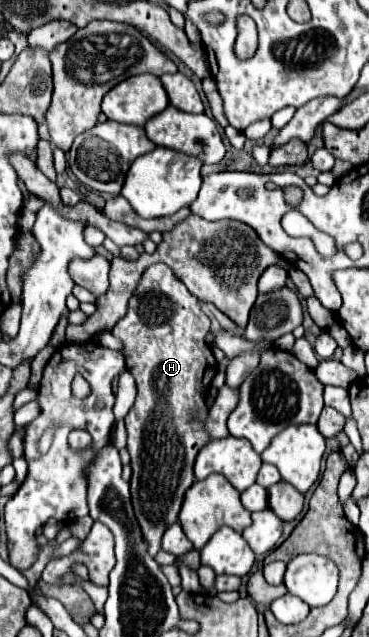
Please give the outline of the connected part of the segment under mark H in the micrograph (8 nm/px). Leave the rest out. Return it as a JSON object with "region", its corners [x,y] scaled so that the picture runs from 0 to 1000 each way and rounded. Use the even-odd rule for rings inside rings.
{"region":[[[423,413],[388,429],[360,466],[350,469],[344,495],[301,516],[301,523],[333,535],[344,579],[371,598],[371,630],[339,655],[339,670],[344,670],[344,705],[355,711],[360,733],[355,783],[366,812],[382,824],[388,846],[398,846],[409,874],[420,874],[420,868],[436,862],[436,843],[453,834],[453,827],[480,818],[496,777],[528,755],[523,727],[539,705],[572,692],[550,670],[561,655],[561,645],[550,645],[556,620],[583,589],[583,560],[556,535],[566,510],[572,504],[545,488],[539,469],[512,460],[496,441],[485,441],[453,416]],[[518,645],[550,645],[550,658],[518,658]]]}

